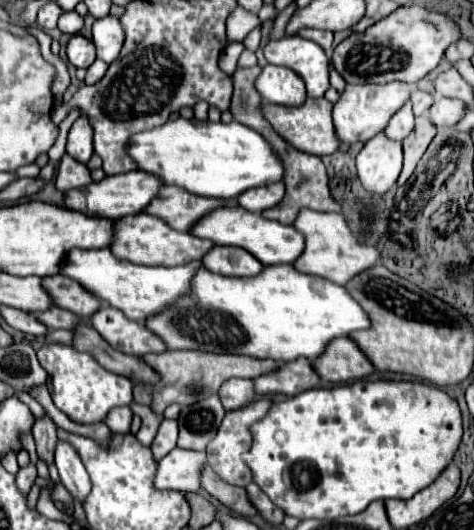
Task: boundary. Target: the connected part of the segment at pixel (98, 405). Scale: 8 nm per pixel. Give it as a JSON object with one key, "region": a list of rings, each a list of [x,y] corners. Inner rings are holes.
{"region":[[[46,343],[38,349],[38,361],[48,371],[52,379],[52,401],[76,423],[96,423],[106,417],[112,407],[130,405],[132,401],[132,383],[130,379],[106,371],[96,363],[96,359],[86,351],[76,351],[72,345]]]}

